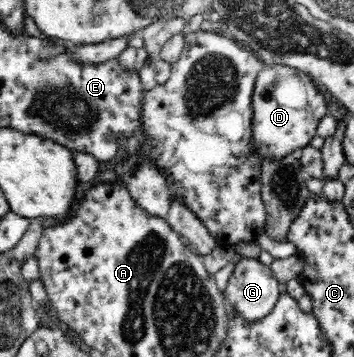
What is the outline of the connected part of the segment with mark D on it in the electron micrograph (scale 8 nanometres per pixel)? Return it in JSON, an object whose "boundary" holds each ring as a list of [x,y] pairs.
{"boundary":[[[267,65],[255,80],[253,139],[263,158],[301,150],[316,135],[318,120],[327,112],[326,100],[312,78],[287,66]]]}

